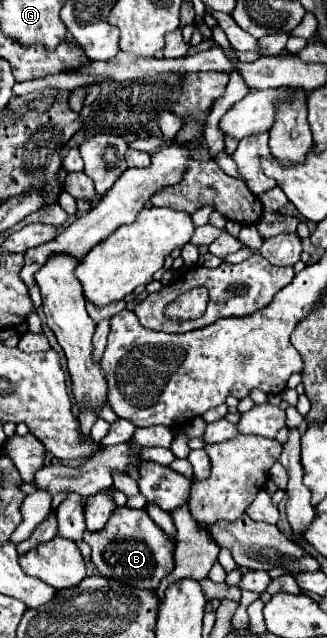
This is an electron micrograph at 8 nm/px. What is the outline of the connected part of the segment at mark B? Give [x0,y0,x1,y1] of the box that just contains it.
[83,507,175,589]

